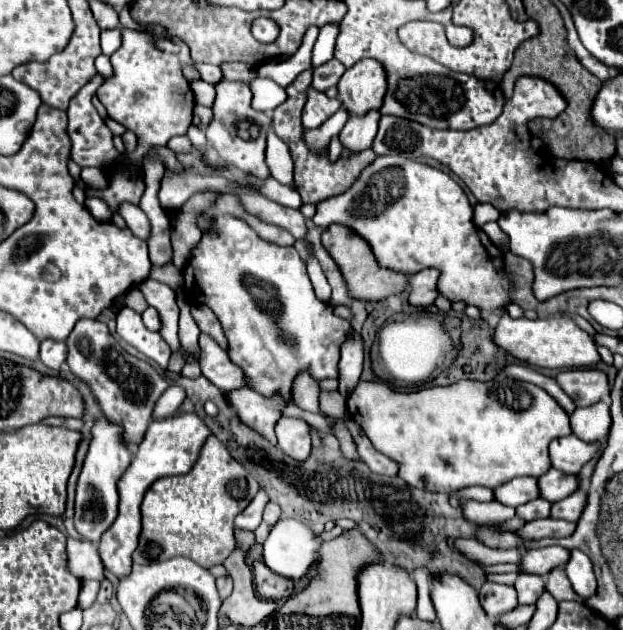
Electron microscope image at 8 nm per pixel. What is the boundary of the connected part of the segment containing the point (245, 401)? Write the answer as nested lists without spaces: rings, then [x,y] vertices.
[[[247,387],[231,391],[231,393],[227,393],[227,397],[233,403],[233,409],[243,423],[247,423],[251,429],[259,431],[259,435],[263,435],[271,443],[277,443],[274,426],[287,405],[283,397],[279,394],[263,397],[261,393],[257,395],[257,393],[253,393],[253,389],[247,389]]]

